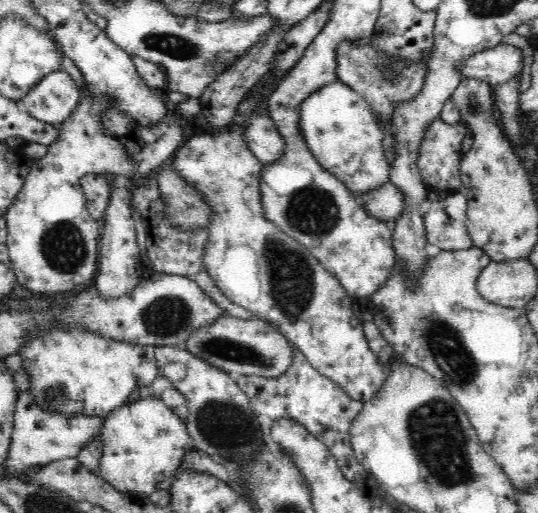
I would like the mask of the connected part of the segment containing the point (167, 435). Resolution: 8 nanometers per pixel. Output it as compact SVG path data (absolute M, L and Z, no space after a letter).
M149 396L134 402L126 402L104 417L101 430L102 458L100 458L100 477L122 493L150 496L156 490L156 484L174 475L182 464L182 458L192 450L192 437L183 421L158 396Z

